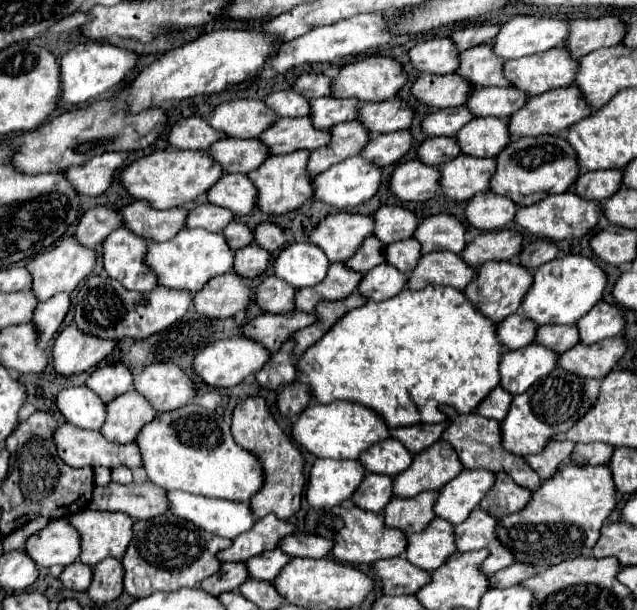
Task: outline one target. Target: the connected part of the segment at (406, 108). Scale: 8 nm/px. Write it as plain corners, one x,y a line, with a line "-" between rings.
388,99
378,103
364,103
360,107
360,123
368,127
370,133
392,133
408,129
412,125
416,111
402,99

